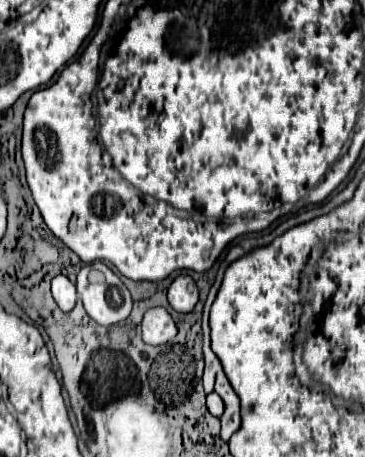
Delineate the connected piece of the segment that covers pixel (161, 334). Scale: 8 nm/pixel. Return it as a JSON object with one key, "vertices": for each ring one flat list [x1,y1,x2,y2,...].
{"vertices":[[152,307,144,313,142,319,142,339,150,345,170,343,178,333,172,315,164,307]]}

